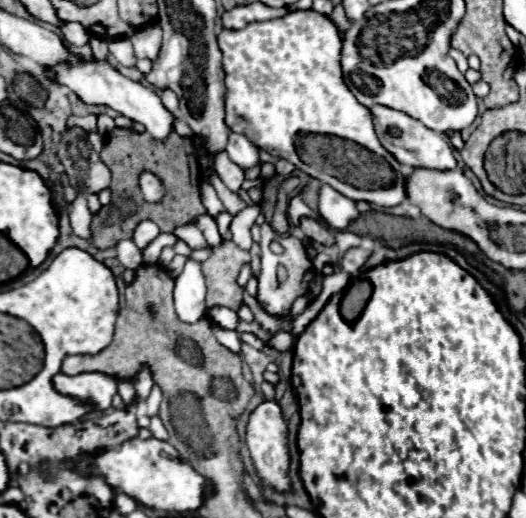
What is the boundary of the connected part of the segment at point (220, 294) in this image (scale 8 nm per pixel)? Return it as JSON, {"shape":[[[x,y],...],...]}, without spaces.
{"shape":[[[226,241],[212,249],[208,259],[208,297],[206,305],[230,305],[240,307],[242,289],[236,285],[236,277],[244,263],[250,263],[250,253]]]}

